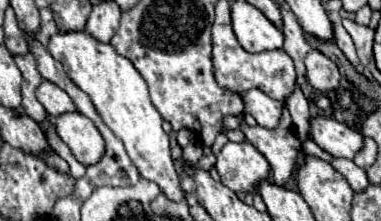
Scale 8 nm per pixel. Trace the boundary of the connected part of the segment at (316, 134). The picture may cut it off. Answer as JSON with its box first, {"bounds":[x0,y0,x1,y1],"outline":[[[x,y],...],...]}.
{"bounds":[310,117,364,159],"outline":[[[316,117],[310,121],[310,137],[332,157],[354,159],[354,155],[364,147],[364,137],[360,131],[336,121],[334,117]]]}

